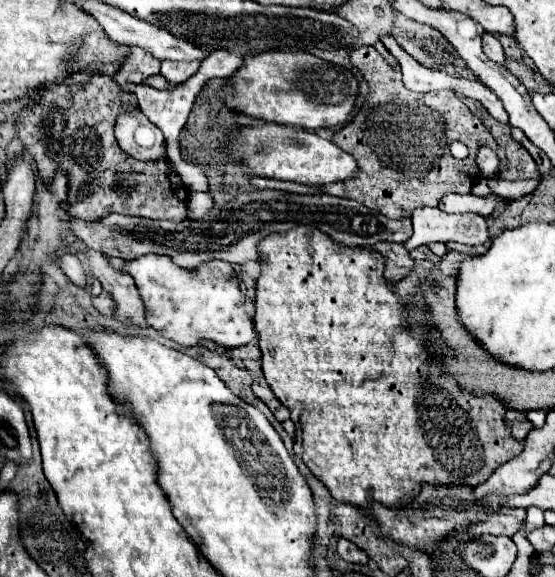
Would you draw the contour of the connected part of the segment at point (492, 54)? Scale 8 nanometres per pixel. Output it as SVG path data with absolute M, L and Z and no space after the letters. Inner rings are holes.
M484 32L482 34L482 46L484 46L484 52L490 60L498 62L498 64L504 64L504 52L502 52L502 44L500 40L494 36L494 34L488 34Z

